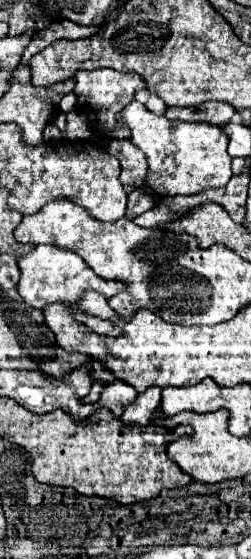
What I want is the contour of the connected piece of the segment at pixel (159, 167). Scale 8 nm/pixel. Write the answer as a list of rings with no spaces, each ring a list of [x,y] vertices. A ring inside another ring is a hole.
[[[140,102],[128,104],[120,116],[130,128],[130,142],[136,144],[148,160],[150,174],[144,186],[150,188],[160,198],[164,196],[190,196],[208,188],[222,188],[232,178],[232,168],[228,162],[228,136],[220,126],[206,122],[172,122],[166,116],[156,116],[148,112]]]

